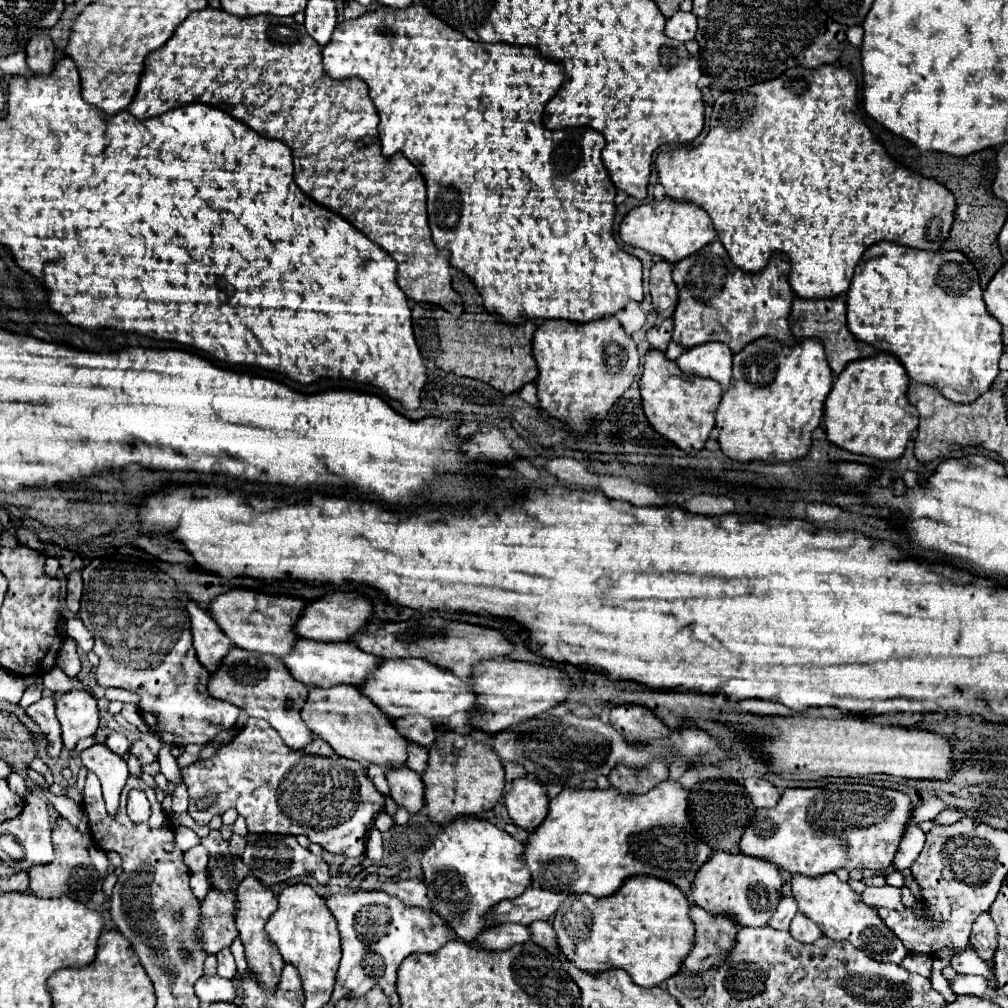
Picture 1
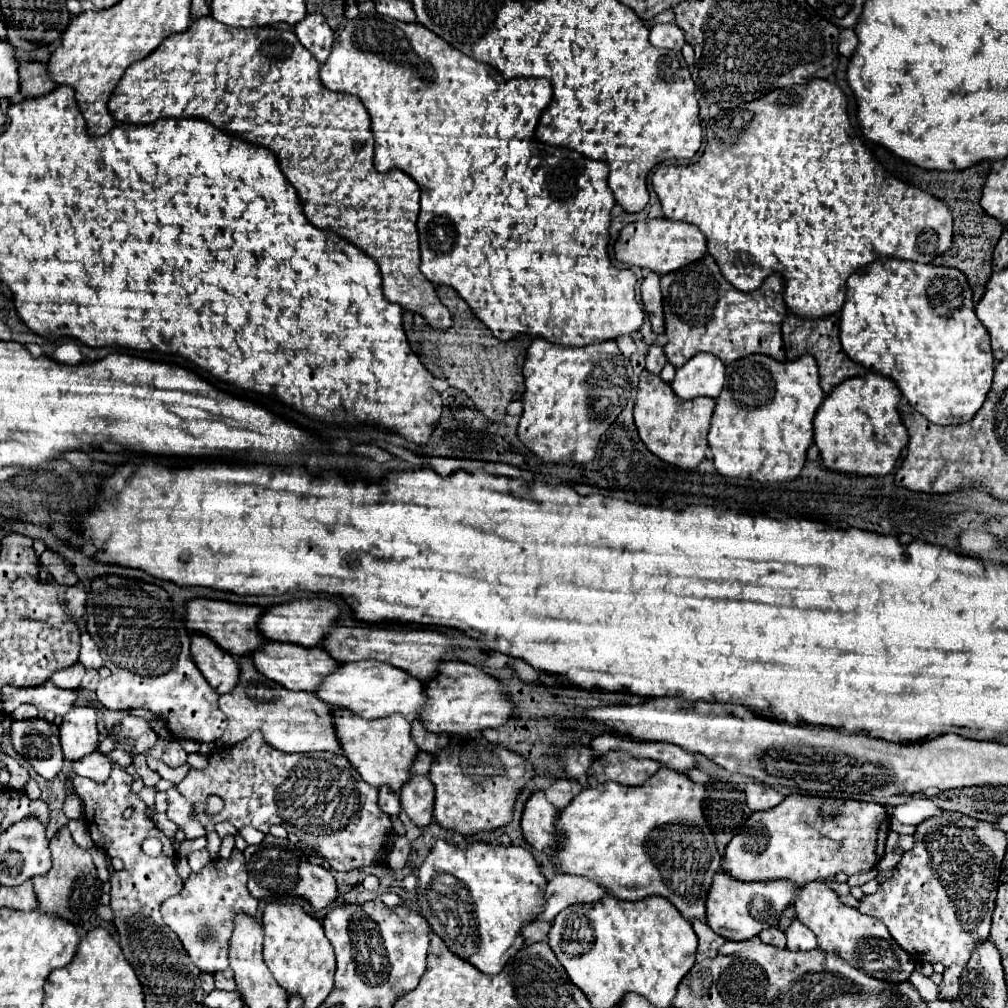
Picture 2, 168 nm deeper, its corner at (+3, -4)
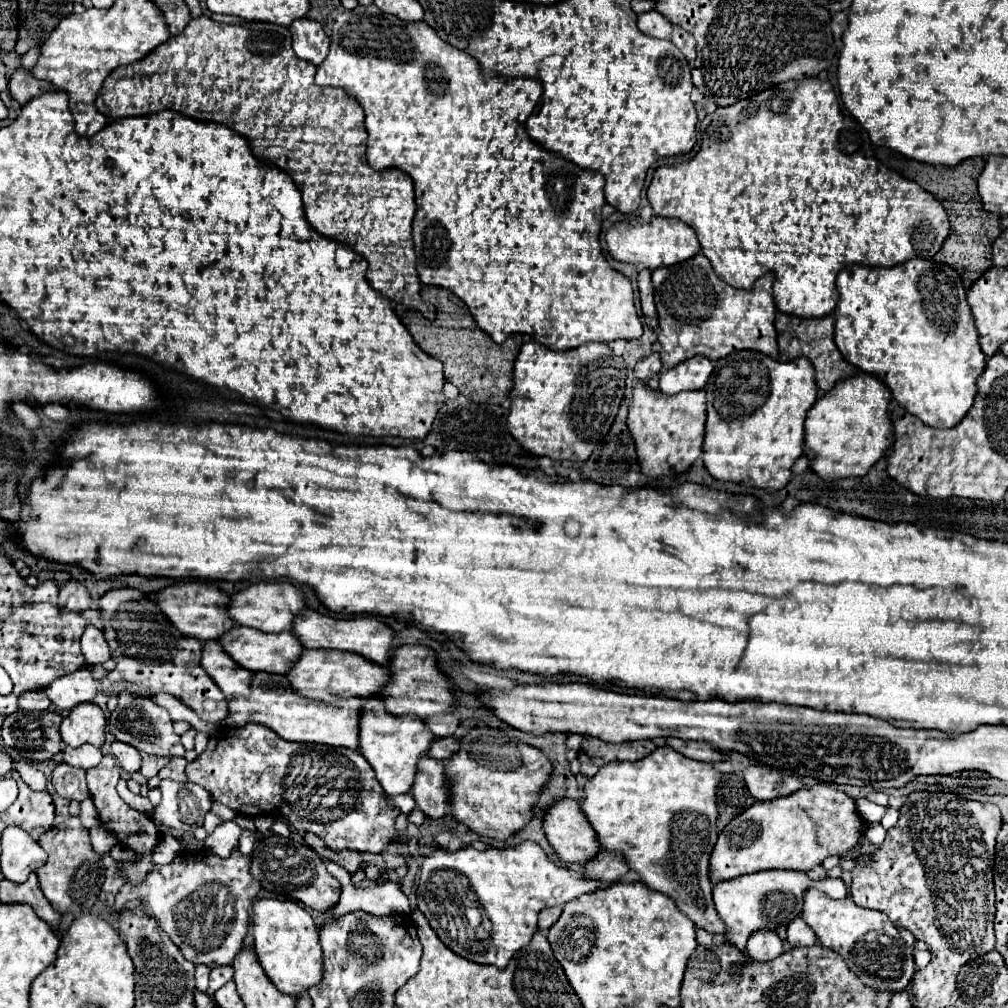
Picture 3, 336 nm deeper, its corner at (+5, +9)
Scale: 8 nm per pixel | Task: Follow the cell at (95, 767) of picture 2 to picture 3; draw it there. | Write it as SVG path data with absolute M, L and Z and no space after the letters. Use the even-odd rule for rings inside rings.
M65 746L63 748L63 762L67 762L73 768L81 768L81 770L95 768L101 762L101 758L103 754L95 746L79 746L79 748Z

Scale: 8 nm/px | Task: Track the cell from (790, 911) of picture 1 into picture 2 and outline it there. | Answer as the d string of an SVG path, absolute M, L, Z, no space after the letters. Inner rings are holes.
M771 927L771 929L765 929L759 933L761 941L767 943L767 945L773 945L777 949L783 949L785 947L785 935L777 929L777 927Z

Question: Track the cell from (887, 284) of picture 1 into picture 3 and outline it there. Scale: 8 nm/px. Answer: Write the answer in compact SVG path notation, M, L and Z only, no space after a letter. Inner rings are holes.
M913 258L889 268L851 264L837 276L837 290L835 342L847 362L881 378L893 398L925 424L933 428L957 426L975 402L977 378L987 366L987 356L981 352L971 306L955 268L923 258Z

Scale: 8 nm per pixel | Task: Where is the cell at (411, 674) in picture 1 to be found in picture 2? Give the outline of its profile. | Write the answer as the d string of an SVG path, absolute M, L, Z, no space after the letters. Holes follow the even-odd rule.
M357 661L357 663L341 663L333 673L329 673L323 683L317 687L317 697L331 707L349 709L363 719L379 719L391 713L403 713L407 717L415 717L415 711L425 703L425 685L423 681L411 677L409 673L391 667L381 661Z

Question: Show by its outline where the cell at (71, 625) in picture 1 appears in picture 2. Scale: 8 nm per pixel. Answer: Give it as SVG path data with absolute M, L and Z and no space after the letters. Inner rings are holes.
M83 633L81 635L81 655L79 655L79 663L85 665L85 669L99 669L99 667L103 667L103 659L99 655L99 649L97 649L97 645L91 639L89 633Z

